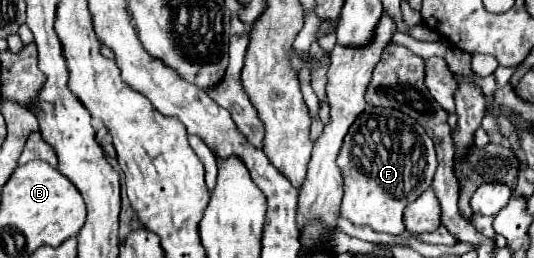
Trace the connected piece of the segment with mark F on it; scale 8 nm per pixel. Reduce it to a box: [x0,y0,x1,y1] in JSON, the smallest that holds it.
[337,105,437,235]

